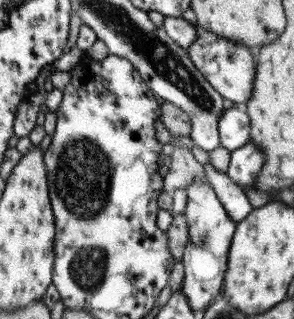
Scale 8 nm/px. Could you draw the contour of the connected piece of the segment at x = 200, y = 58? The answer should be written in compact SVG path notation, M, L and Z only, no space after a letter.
M196 26L197 38L186 50L197 70L207 82L223 97L244 107L253 94L256 75L256 53L248 46L221 38L214 32Z

